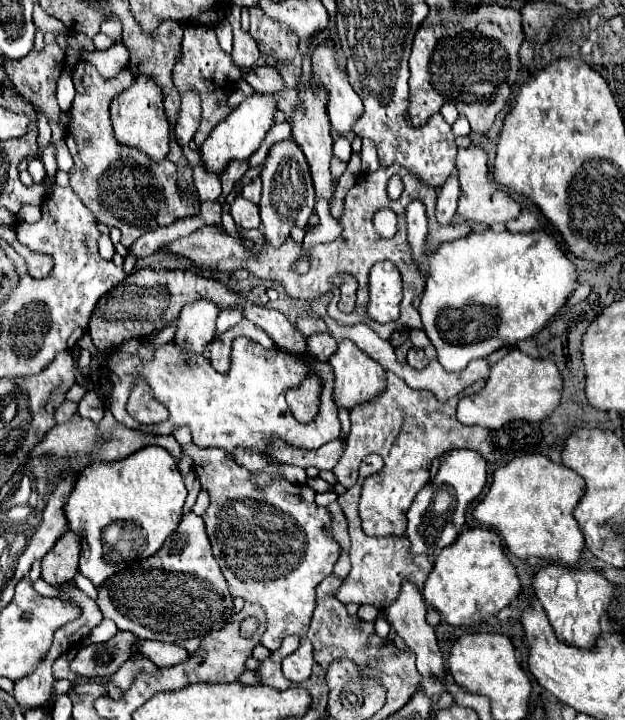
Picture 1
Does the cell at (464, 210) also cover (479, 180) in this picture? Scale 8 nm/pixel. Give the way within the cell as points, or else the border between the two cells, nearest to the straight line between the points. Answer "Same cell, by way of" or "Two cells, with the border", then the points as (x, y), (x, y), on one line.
Same cell, by way of (477, 196)

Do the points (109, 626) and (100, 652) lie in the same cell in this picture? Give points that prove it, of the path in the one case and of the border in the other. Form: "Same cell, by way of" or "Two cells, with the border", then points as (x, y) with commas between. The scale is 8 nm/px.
Two cells, with the border (80, 647), (110, 641), (120, 630)

